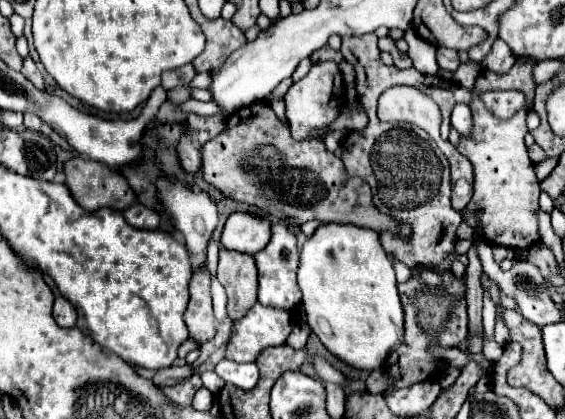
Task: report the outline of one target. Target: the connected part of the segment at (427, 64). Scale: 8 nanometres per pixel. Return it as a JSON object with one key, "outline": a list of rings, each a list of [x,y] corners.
{"outline":[[[408,30],[406,36],[404,36],[404,40],[410,46],[408,48],[408,56],[412,58],[414,68],[420,70],[422,74],[428,74],[428,76],[438,74],[440,68],[436,64],[436,48],[430,42],[422,40],[414,30]]]}

